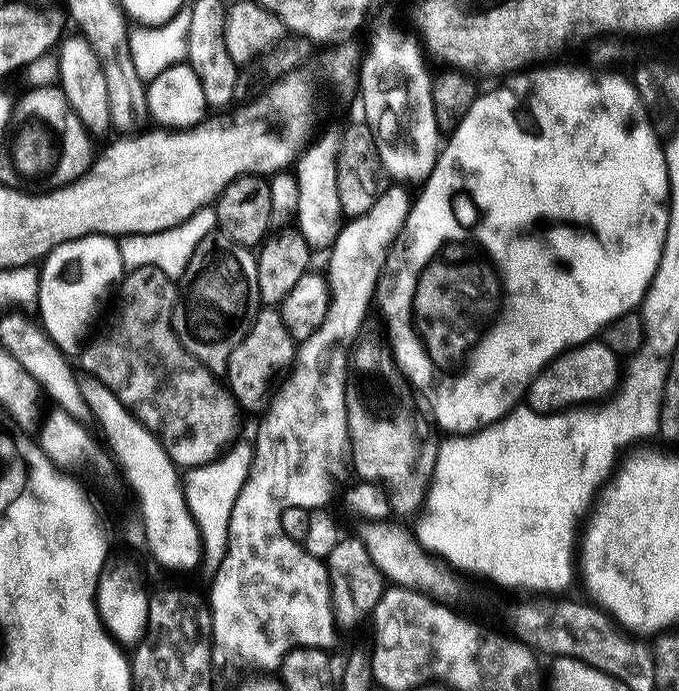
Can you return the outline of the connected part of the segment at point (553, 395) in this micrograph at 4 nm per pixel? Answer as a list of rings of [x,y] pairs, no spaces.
[[[603,342],[580,344],[557,356],[548,367],[532,379],[526,393],[526,404],[535,412],[545,414],[572,410],[577,406],[588,406],[591,405],[588,404],[591,400],[603,401],[611,397],[617,391],[621,380],[622,364],[616,353],[609,350]]]

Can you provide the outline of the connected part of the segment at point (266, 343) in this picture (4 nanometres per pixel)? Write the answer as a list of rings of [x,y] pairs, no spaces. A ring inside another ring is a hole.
[[[264,310],[262,312],[264,313],[257,320],[255,317],[251,321],[249,330],[239,346],[227,353],[229,355],[227,391],[237,405],[248,412],[254,411],[255,408],[265,407],[274,388],[272,383],[277,379],[276,384],[293,367],[298,347],[297,341],[293,340],[292,335],[286,330],[279,311]]]

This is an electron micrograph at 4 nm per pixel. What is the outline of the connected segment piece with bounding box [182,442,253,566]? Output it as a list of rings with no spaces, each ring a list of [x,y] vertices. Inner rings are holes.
[[[233,443],[230,450],[219,458],[197,468],[187,469],[183,477],[184,497],[188,503],[190,514],[195,518],[200,531],[200,543],[203,555],[216,566],[227,550],[227,527],[230,526],[231,510],[238,498],[244,483],[248,480],[248,471],[252,464],[253,445],[251,443]]]

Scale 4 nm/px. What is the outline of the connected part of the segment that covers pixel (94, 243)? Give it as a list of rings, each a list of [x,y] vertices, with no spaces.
[[[83,236],[71,240],[45,256],[38,271],[34,307],[40,311],[39,326],[61,352],[79,353],[89,339],[88,331],[91,330],[104,299],[111,292],[113,295],[114,289],[125,275],[119,243],[110,236]]]

